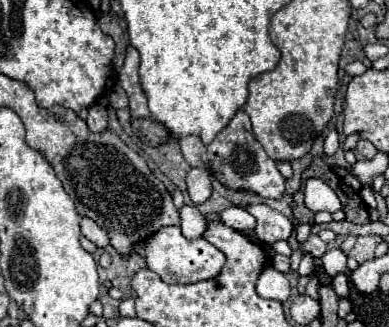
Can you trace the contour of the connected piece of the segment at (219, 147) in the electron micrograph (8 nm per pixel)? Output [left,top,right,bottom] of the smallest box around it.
[179,109,285,199]

